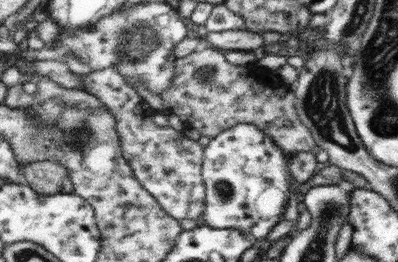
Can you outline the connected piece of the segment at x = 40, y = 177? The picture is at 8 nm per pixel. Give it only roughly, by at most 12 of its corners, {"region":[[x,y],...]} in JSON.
{"region":[[58,161],[23,168],[36,194],[72,194],[68,169]]}

